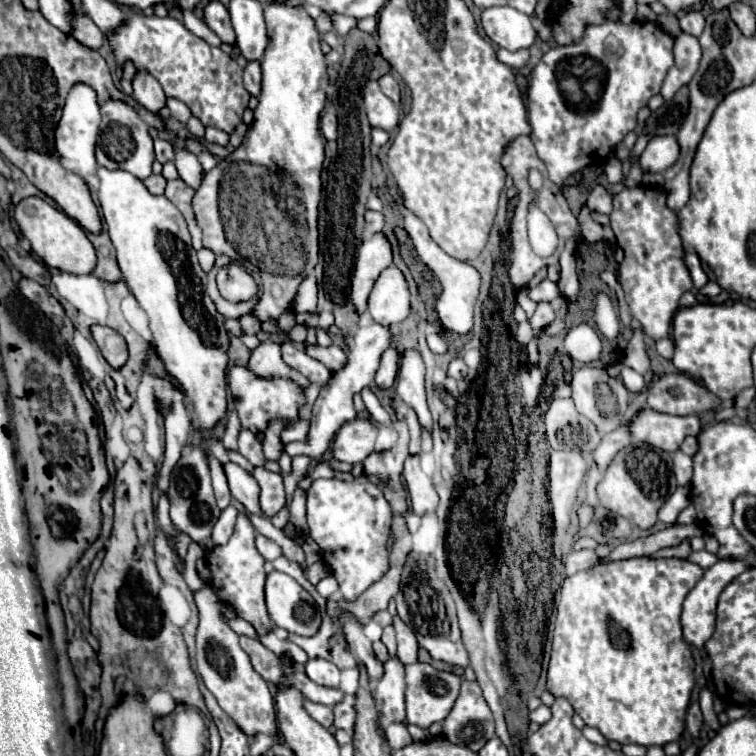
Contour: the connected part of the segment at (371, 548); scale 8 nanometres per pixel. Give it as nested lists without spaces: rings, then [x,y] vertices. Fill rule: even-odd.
[[[319,478],[306,491],[306,517],[309,524],[309,536],[319,544],[325,564],[331,568],[339,584],[339,592],[347,602],[353,602],[365,592],[373,582],[377,582],[389,568],[387,564],[387,540],[391,528],[391,508],[377,484],[371,480],[337,480],[336,478]]]

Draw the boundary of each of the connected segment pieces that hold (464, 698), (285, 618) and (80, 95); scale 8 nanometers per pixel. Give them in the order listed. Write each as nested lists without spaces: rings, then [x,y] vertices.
[[[461,682],[459,696],[443,720],[443,736],[473,752],[479,752],[483,744],[495,736],[491,710],[477,682]]]
[[[269,572],[265,584],[267,612],[273,626],[285,628],[291,634],[315,636],[321,626],[321,616],[315,616],[315,600],[291,576]]]
[[[75,84],[67,96],[63,116],[61,116],[57,130],[55,130],[55,150],[59,154],[59,162],[67,170],[79,174],[81,178],[93,176],[95,168],[97,168],[93,148],[95,148],[97,132],[99,132],[99,122],[101,122],[99,104],[97,104],[97,98],[93,96],[93,88],[89,88],[85,84]]]

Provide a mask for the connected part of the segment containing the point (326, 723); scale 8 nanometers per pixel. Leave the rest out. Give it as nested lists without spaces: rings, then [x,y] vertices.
[[[305,700],[305,702],[303,702],[303,708],[305,708],[305,710],[307,710],[307,714],[309,714],[313,720],[317,720],[323,728],[329,728],[329,726],[333,724],[333,712],[331,712],[331,708],[329,708],[329,706],[313,704],[313,702]]]

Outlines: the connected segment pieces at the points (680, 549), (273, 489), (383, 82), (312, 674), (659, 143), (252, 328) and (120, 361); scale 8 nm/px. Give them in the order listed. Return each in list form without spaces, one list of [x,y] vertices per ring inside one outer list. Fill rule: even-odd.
[[[689,540],[683,541],[675,548],[663,548],[661,552],[655,552],[653,558],[689,558],[691,546]]]
[[[253,468],[253,478],[261,488],[261,494],[259,494],[261,512],[265,518],[273,518],[285,506],[283,476],[269,472],[265,468]]]
[[[385,74],[379,78],[379,86],[383,90],[383,94],[387,94],[391,100],[399,98],[399,90],[397,90],[397,80],[391,74]]]
[[[309,660],[305,672],[319,686],[339,688],[339,668],[327,660]]]
[[[653,136],[639,162],[645,172],[665,172],[679,160],[679,142],[675,136]]]
[[[251,314],[241,316],[239,318],[239,326],[241,326],[241,332],[243,334],[257,334],[261,330],[261,322],[259,320],[253,320]]]
[[[93,324],[91,334],[93,334],[93,340],[97,342],[103,358],[113,368],[121,368],[127,362],[127,344],[121,334],[117,334],[115,330],[101,326],[101,324]]]

